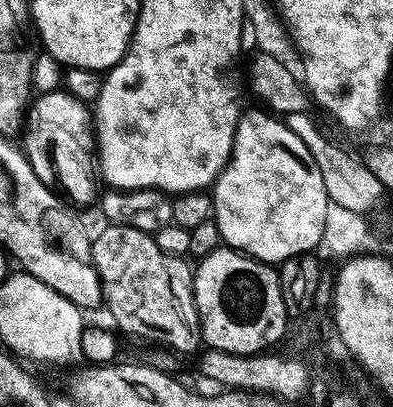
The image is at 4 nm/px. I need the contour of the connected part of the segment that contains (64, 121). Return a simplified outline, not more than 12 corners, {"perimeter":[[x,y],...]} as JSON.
{"perimeter":[[62,90],[26,109],[21,151],[72,205],[96,203],[88,105]]}

